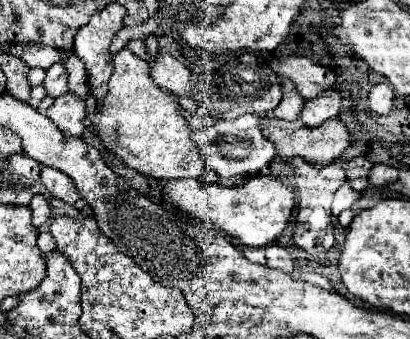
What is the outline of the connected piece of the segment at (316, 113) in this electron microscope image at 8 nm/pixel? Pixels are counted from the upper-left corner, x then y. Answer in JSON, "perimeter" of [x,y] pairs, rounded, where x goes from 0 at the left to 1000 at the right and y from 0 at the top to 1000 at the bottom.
{"perimeter":[[[795,265],[780,277],[780,289],[751,295],[746,324],[737,324],[737,360],[746,372],[780,372],[785,360],[805,348],[824,348],[834,324],[834,283],[820,265]]]}

